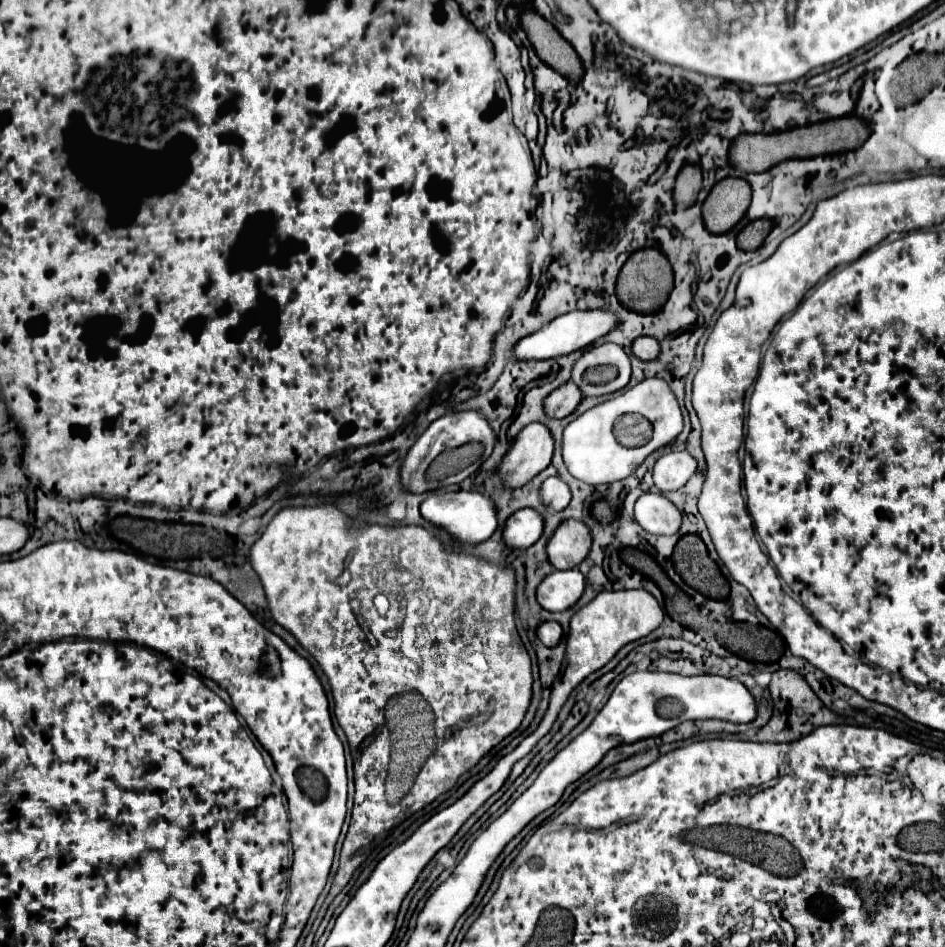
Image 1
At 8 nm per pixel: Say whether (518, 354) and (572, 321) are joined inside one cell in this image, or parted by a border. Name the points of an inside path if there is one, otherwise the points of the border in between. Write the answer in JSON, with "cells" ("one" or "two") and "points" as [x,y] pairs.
{"cells":"one","points":[[545,344]]}

